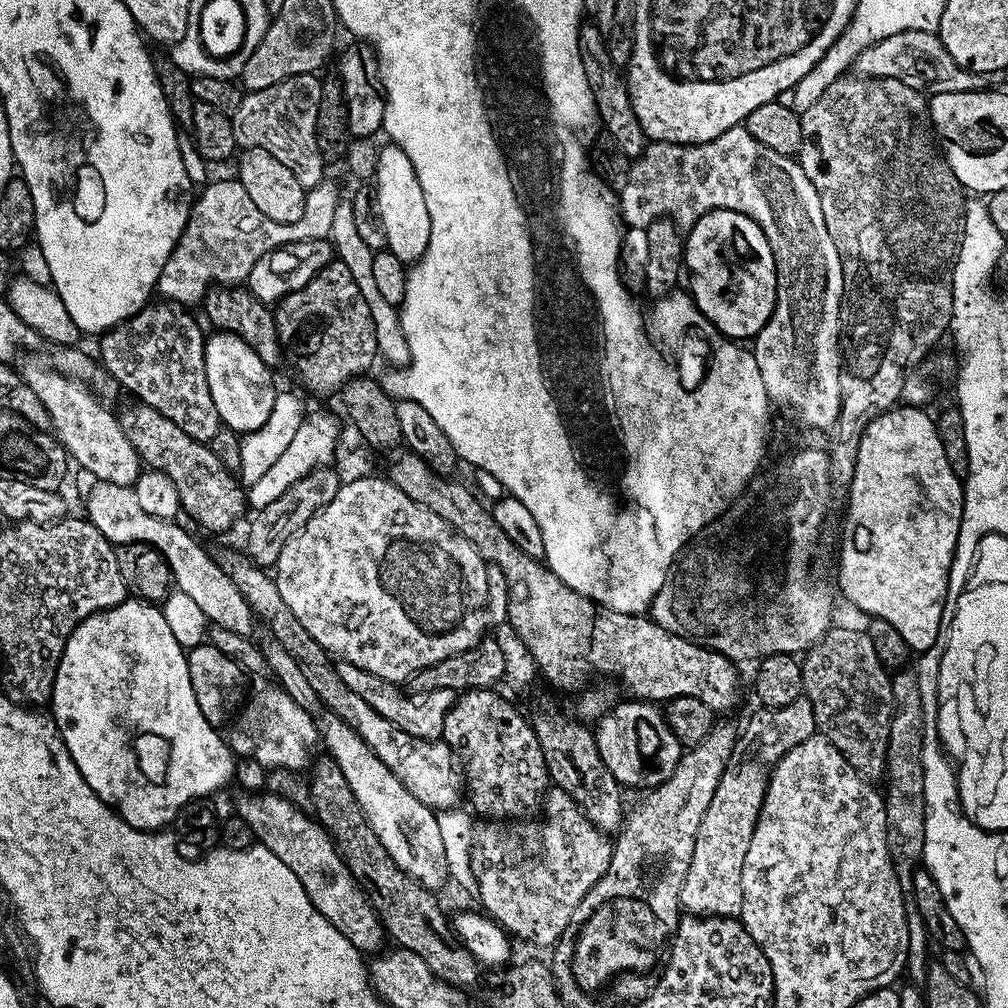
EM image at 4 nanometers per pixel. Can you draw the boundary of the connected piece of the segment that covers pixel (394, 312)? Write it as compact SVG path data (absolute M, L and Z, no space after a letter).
M340 198L337 208L334 210L333 226L330 229L330 239L339 263L354 274L354 282L358 282L358 290L362 290L362 298L366 298L366 306L370 306L370 318L374 322L374 338L376 339L376 351L381 357L389 360L392 366L407 366L412 361L410 348L406 342L406 334L400 325L400 313L397 305L386 302L378 285L374 283L374 251L366 242L362 242L362 234L358 234L358 222L354 222L353 201Z

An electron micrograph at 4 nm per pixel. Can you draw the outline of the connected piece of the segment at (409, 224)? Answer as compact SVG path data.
M388 142L385 145L380 148L374 177L376 214L384 231L387 251L393 252L399 260L416 262L430 242L430 210L426 210L424 191L422 186L418 186L418 174L414 174L410 160L397 144Z

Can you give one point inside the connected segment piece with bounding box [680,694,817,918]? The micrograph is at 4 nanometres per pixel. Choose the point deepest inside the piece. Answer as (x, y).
(713, 887)

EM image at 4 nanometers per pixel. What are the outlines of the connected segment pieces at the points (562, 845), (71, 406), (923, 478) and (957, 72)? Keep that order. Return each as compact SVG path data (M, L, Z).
M555 786L549 787L542 802L543 808L538 854L532 859L528 860L512 835L498 831L499 825L495 821L486 820L475 825L470 860L481 909L517 941L520 939L536 946L550 948L569 925L578 903L605 876L614 846L606 834L587 820L575 800L564 790Z
M48 368L30 369L26 372L26 379L30 390L38 394L48 411L51 431L68 453L71 463L85 468L93 476L93 481L132 488L140 477L142 461L134 446L130 446L117 413L107 412L81 381Z
M893 406L884 412L878 418L874 418L866 430L860 436L858 442L858 450L856 451L856 460L854 461L854 474L847 481L848 483L848 513L844 516L844 533L840 536L840 565L836 568L836 576L840 579L840 592L857 608L860 612L865 612L865 617L876 617L878 619L885 619L890 626L894 626L898 633L902 634L902 638L905 639L909 646L909 649L913 653L923 654L926 650L930 650L930 646L934 646L934 642L938 638L938 630L940 629L940 623L942 622L942 610L944 609L944 603L946 602L946 594L948 593L948 575L952 569L952 560L956 556L956 543L958 542L958 534L960 533L960 527L962 526L962 510L964 509L964 485L961 477L950 466L950 462L946 462L946 450L942 446L942 438L938 438L938 430L936 429L936 421L930 415L927 416L924 413L925 409L920 406Z
M906 30L890 34L890 38L882 38L877 44L863 48L856 56L854 68L861 76L889 76L906 86L927 90L932 94L974 92L985 87L985 77L981 73L969 72L967 68L958 67L954 58L950 58L946 46L942 46L936 32Z

